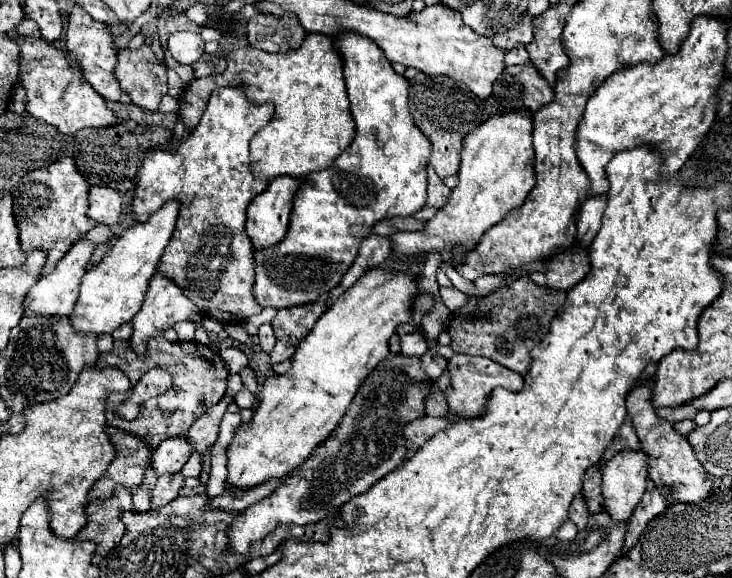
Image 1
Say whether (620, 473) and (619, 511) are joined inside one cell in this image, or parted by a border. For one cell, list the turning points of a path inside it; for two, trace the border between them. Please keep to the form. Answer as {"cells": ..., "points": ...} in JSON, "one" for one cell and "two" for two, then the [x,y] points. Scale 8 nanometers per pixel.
{"cells":"one","points":[[619,492]]}

